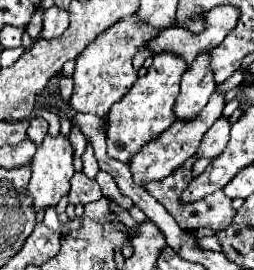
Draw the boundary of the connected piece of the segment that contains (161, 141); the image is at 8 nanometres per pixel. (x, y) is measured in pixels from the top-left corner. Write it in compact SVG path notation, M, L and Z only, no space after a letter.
M215 92L207 106L193 118L193 120L177 120L171 124L171 128L167 128L161 136L157 136L155 140L151 140L149 144L145 144L145 148L141 148L141 152L137 156L133 156L131 160L131 172L133 172L133 180L135 184L143 186L151 180L163 180L165 176L169 176L175 168L179 168L187 158L191 158L197 152L197 146L201 144L203 134L213 126L213 122L221 116L225 106L225 96L221 92Z

